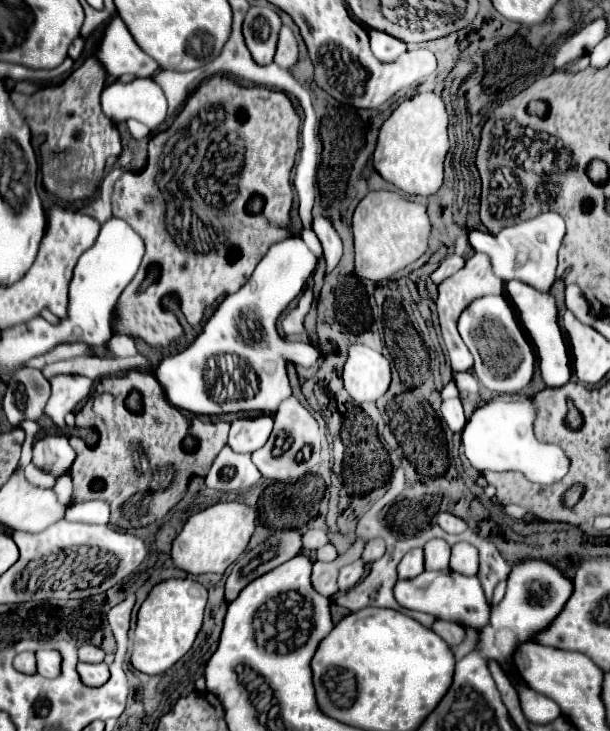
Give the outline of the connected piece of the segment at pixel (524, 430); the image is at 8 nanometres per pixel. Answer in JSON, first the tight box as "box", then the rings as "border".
{"box":[461,397,569,485],"border":[[[527,397],[519,403],[485,403],[469,419],[461,433],[463,455],[477,471],[519,471],[533,483],[551,485],[561,481],[569,471],[569,459],[551,443],[535,439],[531,423],[535,419],[533,399]]]}

